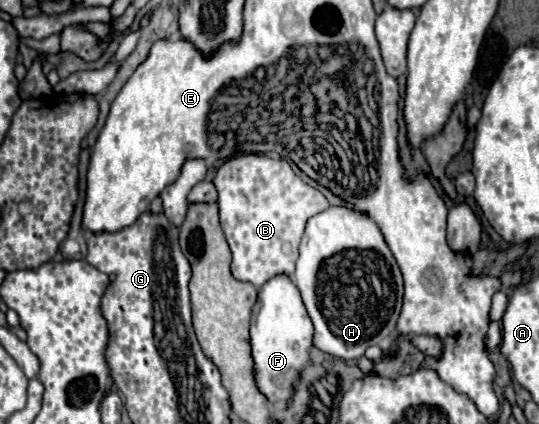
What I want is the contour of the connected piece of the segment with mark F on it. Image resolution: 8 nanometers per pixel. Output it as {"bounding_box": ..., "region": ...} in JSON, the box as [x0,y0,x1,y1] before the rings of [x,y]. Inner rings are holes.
{"bounding_box":[250,273,312,403],"region":[[[286,273],[268,279],[260,287],[254,309],[256,313],[252,313],[250,341],[256,367],[256,385],[260,391],[264,391],[264,395],[268,395],[270,403],[280,399],[288,401],[294,391],[292,385],[296,383],[304,365],[310,361],[308,351],[312,347],[312,321],[308,319],[298,287]]]}

